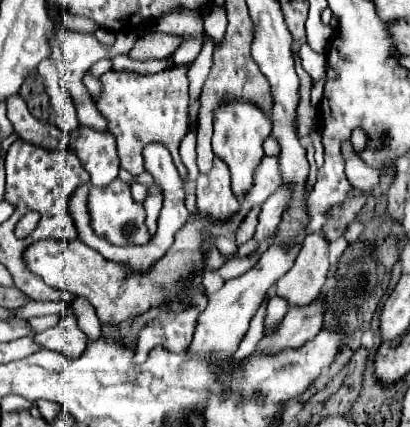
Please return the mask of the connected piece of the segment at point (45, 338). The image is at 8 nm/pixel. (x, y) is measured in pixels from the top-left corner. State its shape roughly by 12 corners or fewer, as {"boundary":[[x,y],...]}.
{"boundary":[[73,313],[33,339],[43,349],[69,359],[87,347],[87,335]]}

